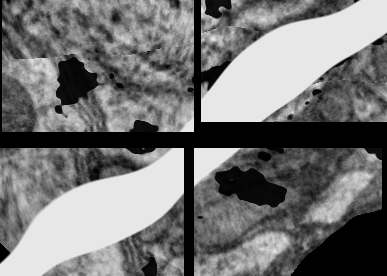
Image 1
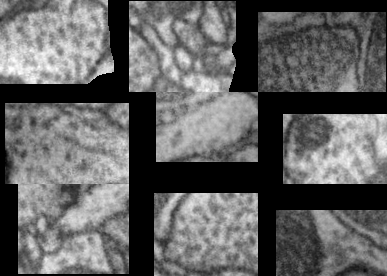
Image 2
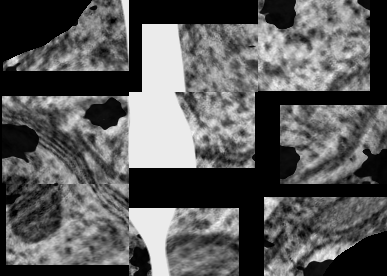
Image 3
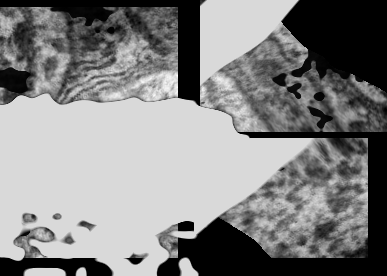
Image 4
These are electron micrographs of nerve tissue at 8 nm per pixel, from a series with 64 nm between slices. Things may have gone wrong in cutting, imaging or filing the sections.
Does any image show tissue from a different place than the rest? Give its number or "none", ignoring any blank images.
2

